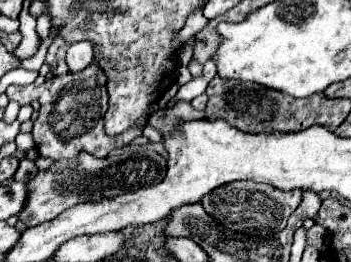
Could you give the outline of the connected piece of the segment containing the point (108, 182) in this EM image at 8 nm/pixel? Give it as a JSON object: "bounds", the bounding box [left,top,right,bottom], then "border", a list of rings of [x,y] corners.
{"bounds":[17,145,167,225],"border":[[[129,145],[109,153],[105,159],[85,153],[77,155],[77,159],[59,159],[27,181],[29,199],[17,213],[17,219],[25,225],[51,221],[77,203],[97,203],[97,199],[113,199],[113,195],[121,195],[121,191],[137,191],[147,185],[157,185],[165,177],[165,169],[167,161],[153,145]]]}

